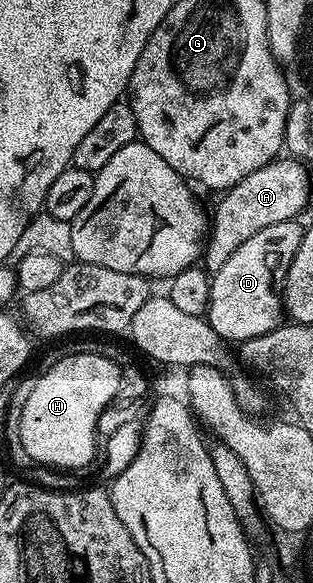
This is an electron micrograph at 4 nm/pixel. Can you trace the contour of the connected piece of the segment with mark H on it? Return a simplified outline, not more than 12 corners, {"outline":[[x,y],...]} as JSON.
{"outline":[[56,360],[22,406],[29,461],[84,468],[121,365]]}

